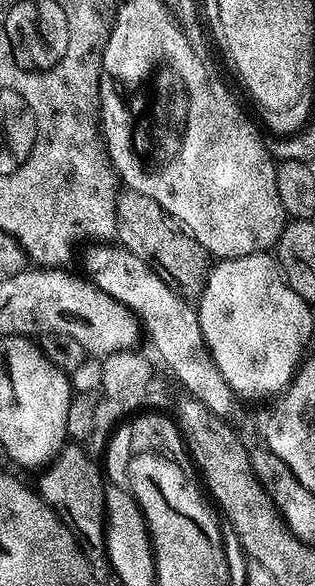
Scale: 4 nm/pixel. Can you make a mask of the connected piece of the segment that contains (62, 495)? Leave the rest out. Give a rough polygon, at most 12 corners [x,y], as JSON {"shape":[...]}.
{"shape":[[71,442],[38,473],[37,496],[93,566],[109,556],[108,489]]}

